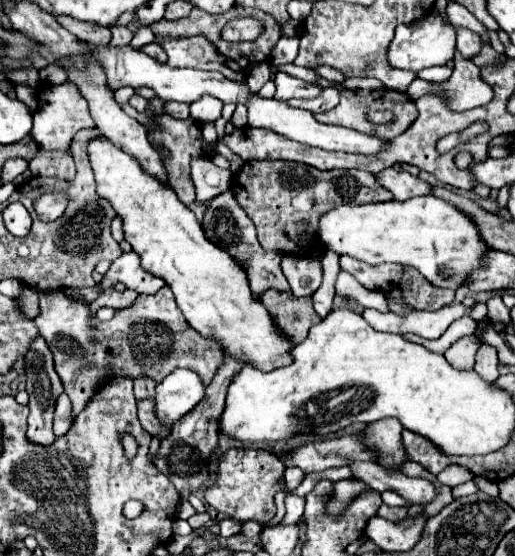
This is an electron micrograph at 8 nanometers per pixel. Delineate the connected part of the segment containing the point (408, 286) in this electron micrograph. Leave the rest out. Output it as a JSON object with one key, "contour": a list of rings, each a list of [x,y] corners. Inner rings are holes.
{"contour":[[[412,267],[404,269],[404,277],[402,277],[400,287],[404,291],[406,305],[416,307],[416,309],[436,311],[436,309],[452,303],[452,299],[454,299],[452,289],[442,289],[442,287],[436,287],[436,285],[428,283],[428,279],[424,279]]]}

